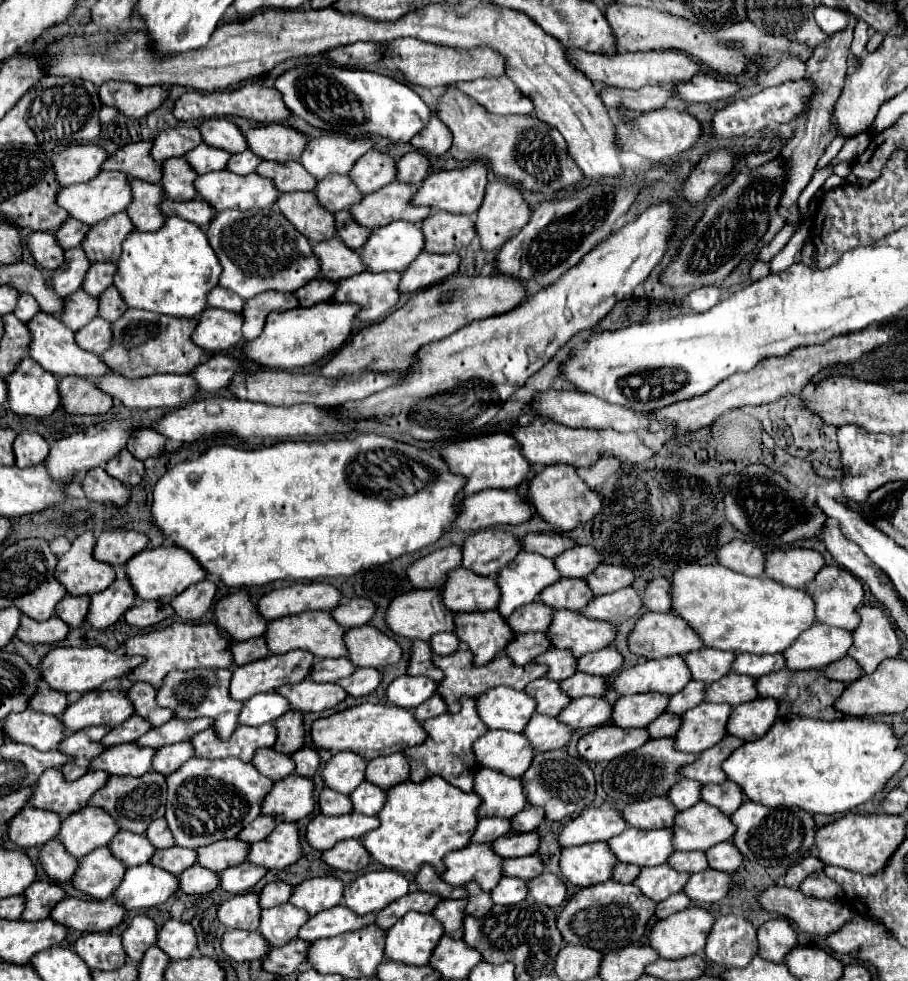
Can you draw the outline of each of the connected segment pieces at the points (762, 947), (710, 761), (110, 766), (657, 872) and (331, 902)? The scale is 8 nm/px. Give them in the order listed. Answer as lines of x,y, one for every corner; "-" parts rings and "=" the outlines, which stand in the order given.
775,918
767,920
757,928
757,940
759,940
759,956
769,962
783,962
785,954
797,944
797,934
789,920
=
725,736
719,744
707,748
695,762
683,766
679,770
679,774
683,778
689,778
689,780
699,780
701,784
719,784
719,782
725,782
725,774
721,770
721,762
725,758
731,756
733,750
737,750
739,746
743,744
741,738
735,738
735,736
=
119,744
111,746
95,760
91,760
89,770
103,770
109,776
143,776
151,770
153,748
139,748
137,744
=
661,864
661,866
653,866
653,868
641,868
641,872
633,880
633,884
647,898
651,898
653,902
659,902
675,892
681,892
687,880
689,880
689,874
675,872
667,864
=
333,876
309,878
293,888
289,904
295,904
297,908
303,908
309,916
315,916
317,912
341,904
343,888
343,882

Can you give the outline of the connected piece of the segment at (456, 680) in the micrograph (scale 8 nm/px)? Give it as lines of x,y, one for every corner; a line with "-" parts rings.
457,650
453,654
447,656
435,656
433,662
437,668
443,670
443,680
437,684
437,694
443,696
445,704
447,704
447,712
457,712
459,710
459,698
461,696
479,696
481,692
495,688
495,686
509,686
513,690
523,690
531,680
537,680
541,676
545,676
547,668
543,664
525,664
525,666
515,666
507,656
497,656
495,660
491,660
491,664
485,666
473,666
471,664
471,652
469,650

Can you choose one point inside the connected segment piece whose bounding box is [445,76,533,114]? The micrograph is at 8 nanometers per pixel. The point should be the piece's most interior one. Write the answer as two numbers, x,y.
499,95

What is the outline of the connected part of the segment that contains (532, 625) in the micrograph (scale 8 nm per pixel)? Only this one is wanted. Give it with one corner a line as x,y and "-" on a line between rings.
531,602
527,606
519,606
509,618
507,624
511,624
511,630
515,634
525,632
545,632
545,628
551,622
551,608
541,602

